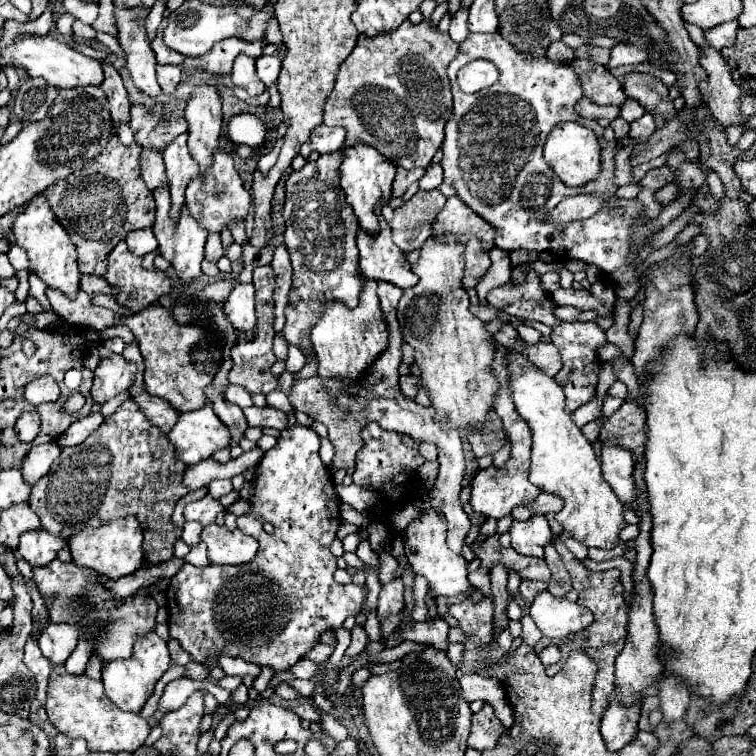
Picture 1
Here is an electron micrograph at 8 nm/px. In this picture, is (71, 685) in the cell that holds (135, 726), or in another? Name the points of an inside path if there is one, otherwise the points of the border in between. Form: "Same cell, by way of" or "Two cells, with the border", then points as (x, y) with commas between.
Same cell, by way of (113, 712)

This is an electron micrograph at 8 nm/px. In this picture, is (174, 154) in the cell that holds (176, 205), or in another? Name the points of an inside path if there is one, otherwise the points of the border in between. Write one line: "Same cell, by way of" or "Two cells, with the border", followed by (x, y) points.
Same cell, by way of (177, 180)

